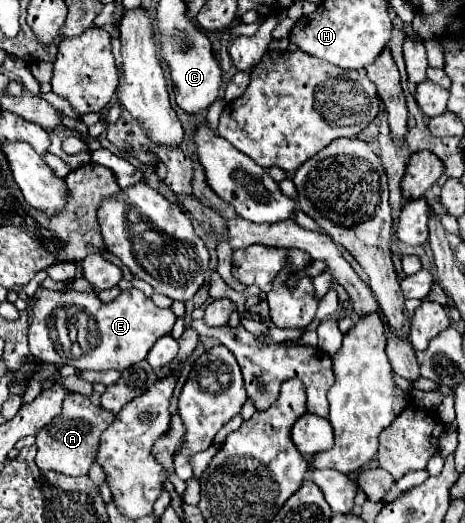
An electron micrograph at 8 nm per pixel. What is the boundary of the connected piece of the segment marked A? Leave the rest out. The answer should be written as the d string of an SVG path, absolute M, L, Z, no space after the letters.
M68 393L64 399L64 407L60 417L52 421L52 425L42 427L36 435L36 445L38 445L38 455L36 455L36 465L42 471L58 471L64 475L86 475L88 469L94 463L94 455L98 451L98 439L102 431L114 421L114 413L104 411L102 407L94 407L88 397L80 393Z

